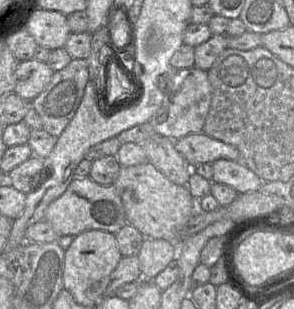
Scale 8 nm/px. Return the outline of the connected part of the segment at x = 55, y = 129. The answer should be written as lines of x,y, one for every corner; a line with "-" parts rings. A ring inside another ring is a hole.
72,59
59,71
55,71
46,88
31,101
31,106
39,114
43,130
57,138
75,115
84,95
89,77
86,59

